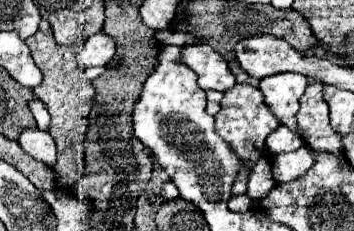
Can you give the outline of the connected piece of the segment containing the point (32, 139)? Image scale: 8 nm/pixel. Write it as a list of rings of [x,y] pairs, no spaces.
[[[25,129],[17,143],[37,161],[45,163],[47,167],[53,167],[57,163],[57,147],[49,133],[39,129]]]

